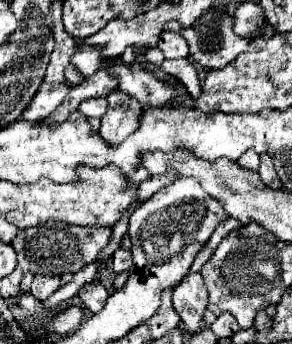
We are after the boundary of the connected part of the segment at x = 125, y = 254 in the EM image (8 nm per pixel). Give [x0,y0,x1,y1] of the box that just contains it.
[112,249,132,273]

